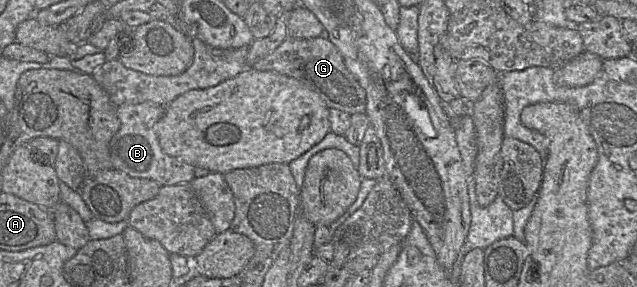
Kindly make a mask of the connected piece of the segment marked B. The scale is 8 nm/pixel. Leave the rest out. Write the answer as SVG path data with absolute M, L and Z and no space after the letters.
M150 102L117 107L121 126L109 146L113 169L131 177L155 180L161 186L190 183L195 178L194 166L167 155L161 149L156 134L156 123L164 115L166 107Z

